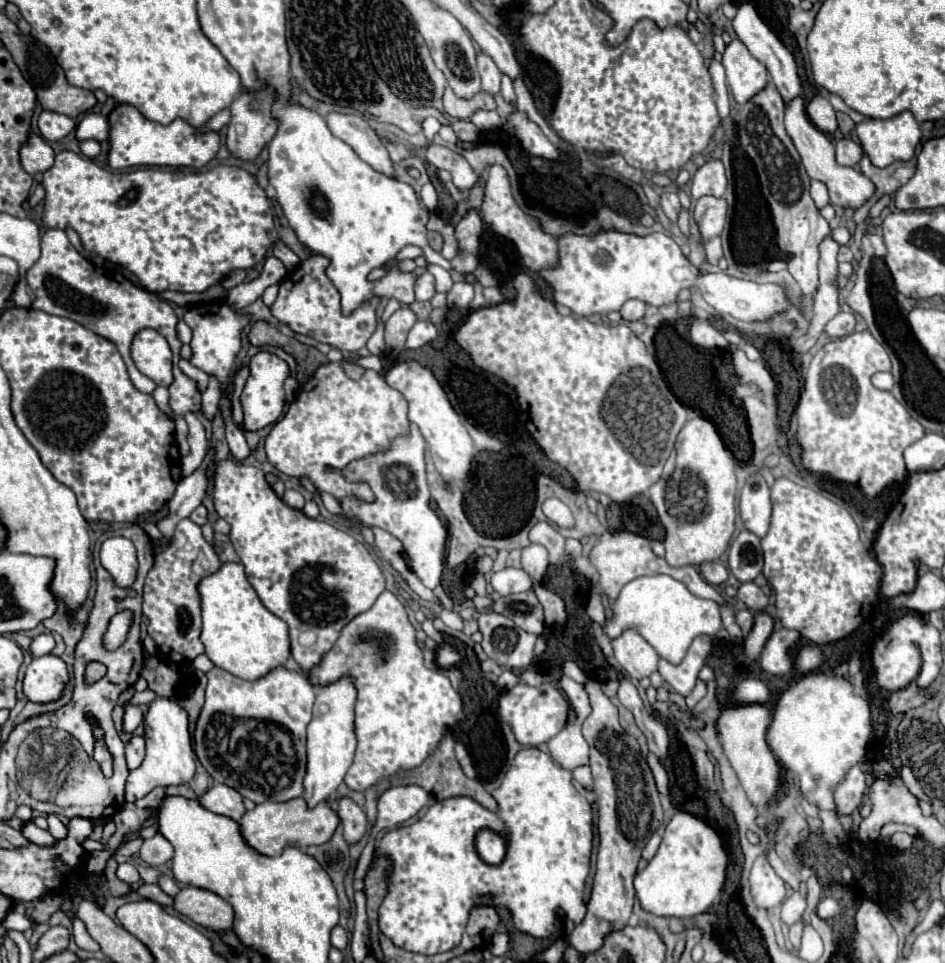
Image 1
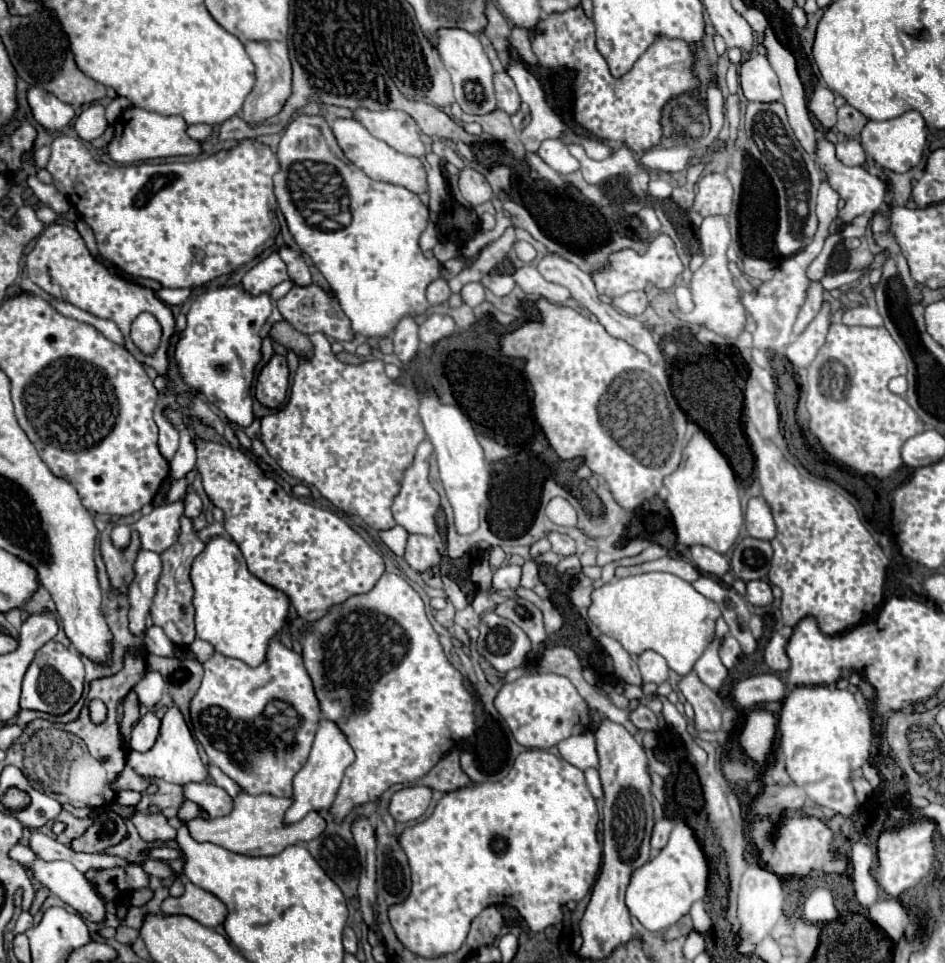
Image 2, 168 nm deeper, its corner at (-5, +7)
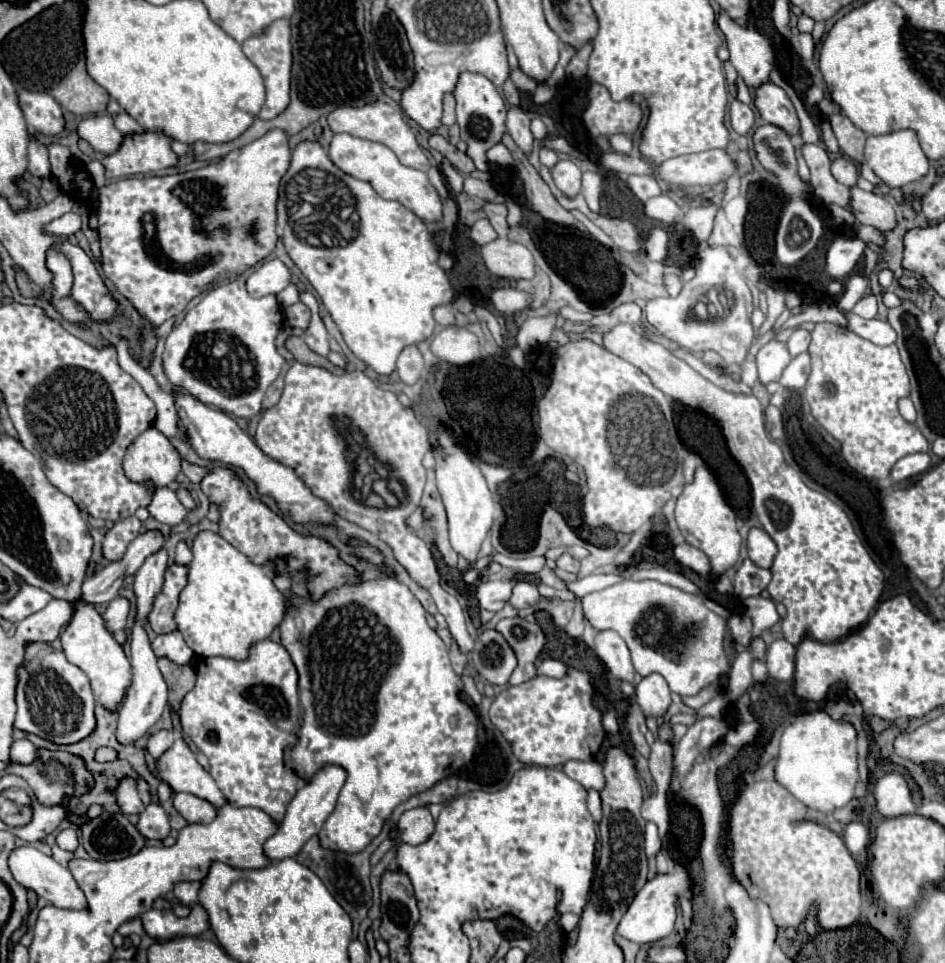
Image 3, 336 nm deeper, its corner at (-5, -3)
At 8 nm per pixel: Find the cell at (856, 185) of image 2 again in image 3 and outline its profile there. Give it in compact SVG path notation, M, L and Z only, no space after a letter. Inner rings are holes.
M852 187L852 211L856 221L862 225L870 225L880 233L890 233L896 227L896 213L894 207L882 195L874 195Z

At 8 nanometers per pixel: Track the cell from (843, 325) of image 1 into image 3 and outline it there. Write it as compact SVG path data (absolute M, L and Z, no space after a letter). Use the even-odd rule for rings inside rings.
M840 309L840 311L846 315L850 331L858 333L860 337L864 337L864 339L868 339L876 345L896 345L898 336L888 322L888 318L886 318L886 321L880 321L880 319L866 321L866 319L850 313L850 311L844 311L844 309Z

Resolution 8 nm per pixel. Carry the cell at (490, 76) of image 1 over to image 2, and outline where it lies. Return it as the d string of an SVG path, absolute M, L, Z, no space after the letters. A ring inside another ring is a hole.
M506 71L494 73L494 91L496 91L498 107L502 111L506 111L508 115L512 115L512 113L518 111L520 97L518 97L518 91L514 87L514 81L510 79L510 75Z

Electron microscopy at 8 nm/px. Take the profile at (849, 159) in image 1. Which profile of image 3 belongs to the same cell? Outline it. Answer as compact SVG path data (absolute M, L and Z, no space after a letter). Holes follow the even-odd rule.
M838 157L832 163L832 177L838 183L846 185L846 187L854 187L856 185L856 179L858 179L858 167L856 167L856 163L852 159Z

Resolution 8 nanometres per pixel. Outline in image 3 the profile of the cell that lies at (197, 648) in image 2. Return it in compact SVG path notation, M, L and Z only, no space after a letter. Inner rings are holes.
M178 631L158 635L152 641L152 651L156 657L168 657L170 661L174 661L178 665L186 665L194 657L194 651L190 651L190 647L186 647L186 641L182 639L182 635Z

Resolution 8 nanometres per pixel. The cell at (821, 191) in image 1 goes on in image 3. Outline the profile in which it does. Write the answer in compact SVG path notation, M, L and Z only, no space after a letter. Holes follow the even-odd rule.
M770 341L766 343L758 353L756 353L756 367L758 367L758 377L762 385L768 385L772 381L780 381L782 371L790 363L790 353L786 351L784 343Z

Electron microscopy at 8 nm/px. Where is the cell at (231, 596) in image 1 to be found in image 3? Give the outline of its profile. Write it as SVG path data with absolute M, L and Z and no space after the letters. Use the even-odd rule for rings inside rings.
M200 531L192 543L192 561L188 563L188 583L180 593L180 605L174 611L174 621L184 641L198 657L230 657L246 659L250 643L266 639L282 621L284 595L274 587L266 567L252 563L244 553L232 547L226 539L212 531Z

